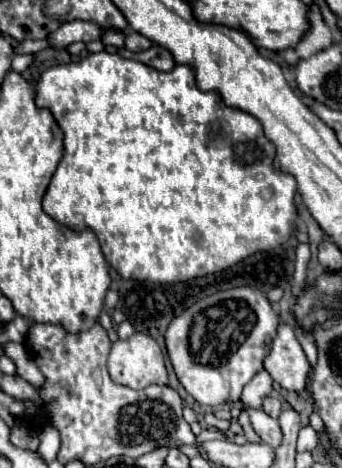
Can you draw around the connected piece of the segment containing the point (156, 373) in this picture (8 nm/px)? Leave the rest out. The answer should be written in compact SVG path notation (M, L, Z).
M147 334L117 340L109 354L109 376L121 386L143 390L151 384L167 384L167 368L159 344Z

